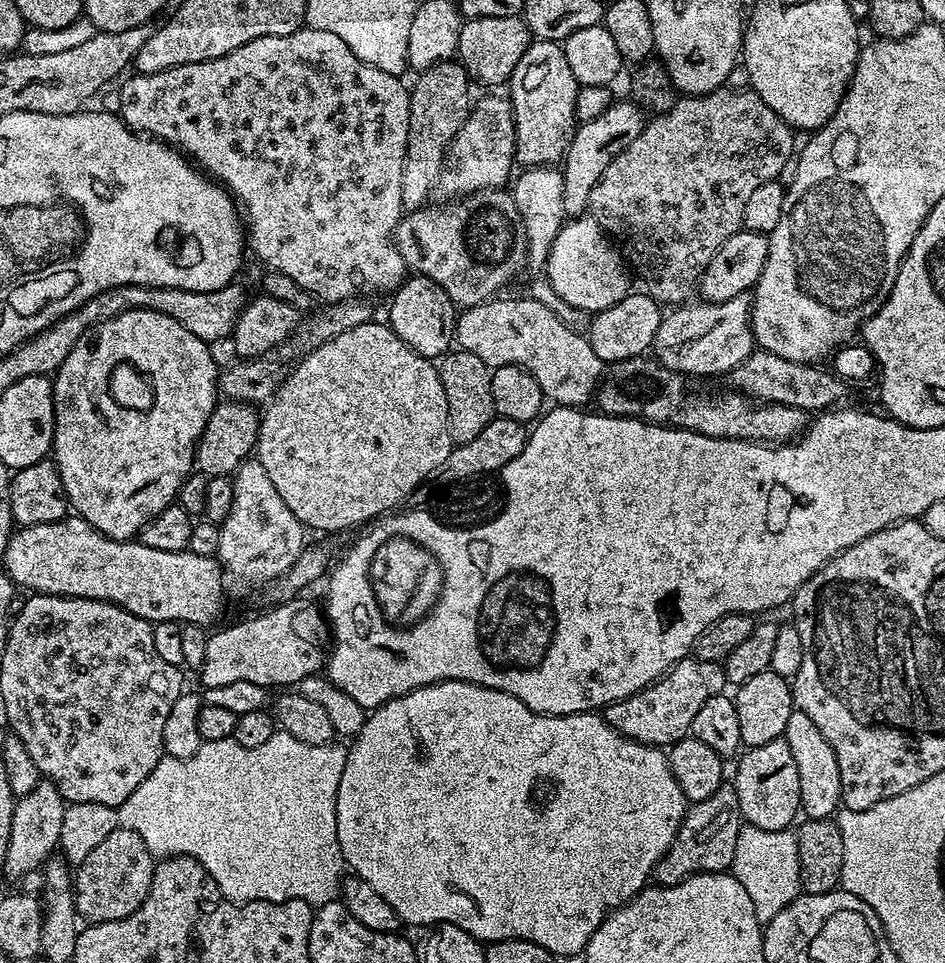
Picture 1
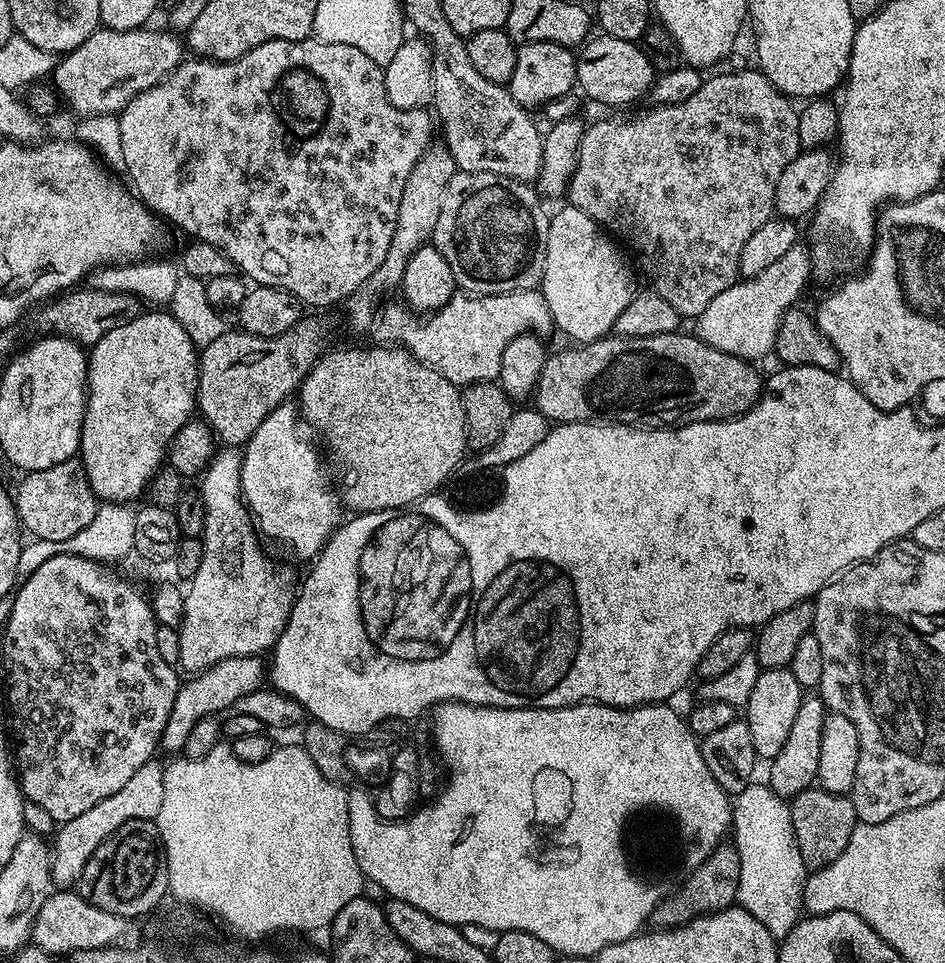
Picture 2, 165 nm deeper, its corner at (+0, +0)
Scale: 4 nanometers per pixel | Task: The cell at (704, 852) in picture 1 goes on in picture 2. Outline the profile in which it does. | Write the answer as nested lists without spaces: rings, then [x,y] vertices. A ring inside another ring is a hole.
[[[721,842],[712,853],[684,879],[671,894],[654,906],[650,920],[653,925],[676,928],[680,924],[688,924],[697,916],[708,916],[712,912],[720,912],[723,908],[731,908],[737,903],[738,874],[740,859],[735,843]]]

